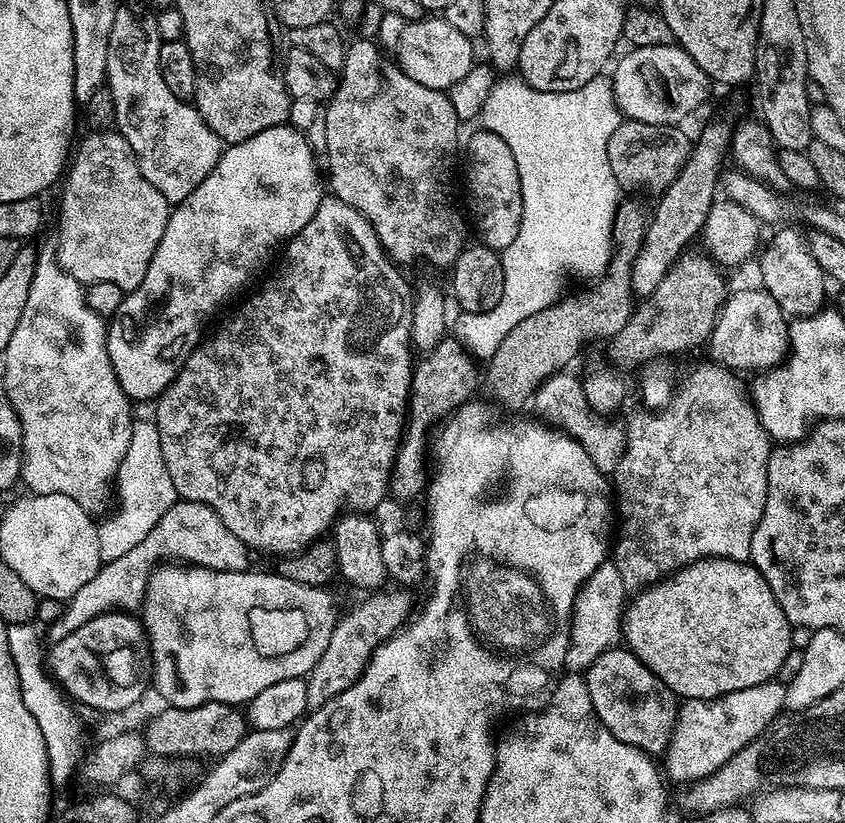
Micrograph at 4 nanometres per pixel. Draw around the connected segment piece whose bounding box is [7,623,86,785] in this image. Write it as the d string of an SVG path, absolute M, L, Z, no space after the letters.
M35 623L7 625L10 658L18 670L18 686L22 690L22 702L38 722L38 730L42 730L42 742L46 742L48 779L53 785L64 784L75 772L77 775L86 755L84 728L80 725L79 718L72 710L73 705L66 699L65 693L41 664L42 652L40 656L40 648L36 645L36 628Z

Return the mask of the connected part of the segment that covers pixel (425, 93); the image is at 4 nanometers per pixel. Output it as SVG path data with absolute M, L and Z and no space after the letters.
M356 40L353 44L351 41L345 47L336 92L327 101L328 109L322 112L324 152L328 155L326 184L332 187L331 195L354 206L370 221L389 260L400 266L425 260L448 270L466 246L466 216L452 201L452 163L456 160L456 143L462 140L460 116L447 91L422 86L422 82L414 82L395 63L387 64L373 40Z

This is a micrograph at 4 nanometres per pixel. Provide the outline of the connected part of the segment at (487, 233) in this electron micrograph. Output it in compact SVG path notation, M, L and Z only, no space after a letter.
M478 128L477 131L465 141L466 158L464 164L468 167L468 208L467 215L470 224L476 227L479 243L488 248L502 250L518 238L518 226L522 222L522 186L518 182L518 166L514 166L513 154L500 135Z

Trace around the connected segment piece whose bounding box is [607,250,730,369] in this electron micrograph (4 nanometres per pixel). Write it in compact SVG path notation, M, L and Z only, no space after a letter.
M700 250L692 251L685 251L677 258L666 278L633 307L632 317L607 341L607 359L617 369L639 369L657 358L668 358L699 344L700 347L707 345L730 288L724 285L725 273L711 256Z

